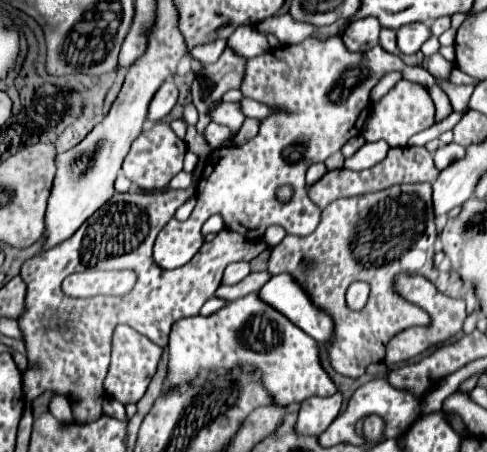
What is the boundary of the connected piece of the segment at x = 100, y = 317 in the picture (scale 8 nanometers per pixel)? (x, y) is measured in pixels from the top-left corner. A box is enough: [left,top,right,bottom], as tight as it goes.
[18,187,268,421]

